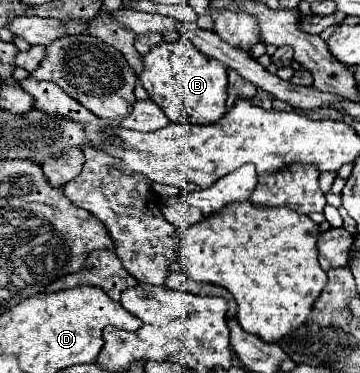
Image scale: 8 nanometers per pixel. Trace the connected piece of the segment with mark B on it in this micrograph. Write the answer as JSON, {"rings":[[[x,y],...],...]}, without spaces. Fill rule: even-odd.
{"rings":[[[186,37],[176,41],[162,41],[148,55],[142,57],[142,73],[138,75],[150,99],[156,101],[166,117],[176,123],[208,125],[216,123],[226,113],[226,85],[228,67],[216,59],[202,55]]]}

